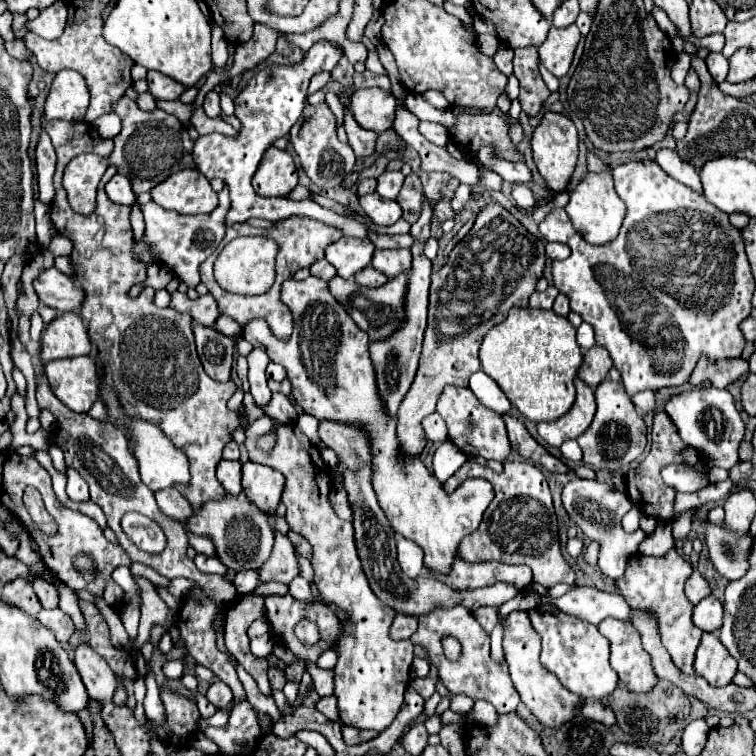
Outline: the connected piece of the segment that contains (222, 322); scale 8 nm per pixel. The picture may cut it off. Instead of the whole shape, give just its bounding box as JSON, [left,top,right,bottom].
[215,314,243,336]

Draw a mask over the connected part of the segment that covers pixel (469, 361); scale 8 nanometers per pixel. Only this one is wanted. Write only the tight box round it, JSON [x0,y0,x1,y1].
[397,202,545,454]

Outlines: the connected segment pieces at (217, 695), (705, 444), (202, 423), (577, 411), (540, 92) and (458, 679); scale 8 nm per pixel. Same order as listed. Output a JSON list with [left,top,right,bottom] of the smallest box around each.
[[207,680,233,710],[665,386,745,470],[45,120,239,508],[537,380,595,448],[515,46,549,116],[411,606,519,712]]

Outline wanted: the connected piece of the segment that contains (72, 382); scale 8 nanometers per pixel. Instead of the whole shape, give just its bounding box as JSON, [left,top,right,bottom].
[45,356,99,412]

